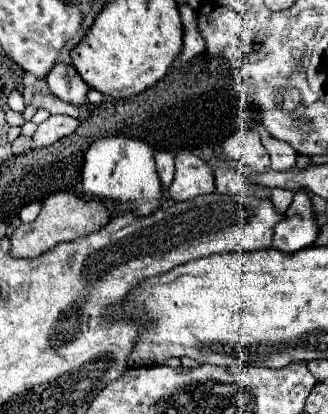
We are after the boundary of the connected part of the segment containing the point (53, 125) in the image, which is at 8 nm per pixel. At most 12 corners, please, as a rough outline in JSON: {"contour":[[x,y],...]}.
{"contour":[[70,115],[38,125],[32,149],[52,145],[78,127]]}

